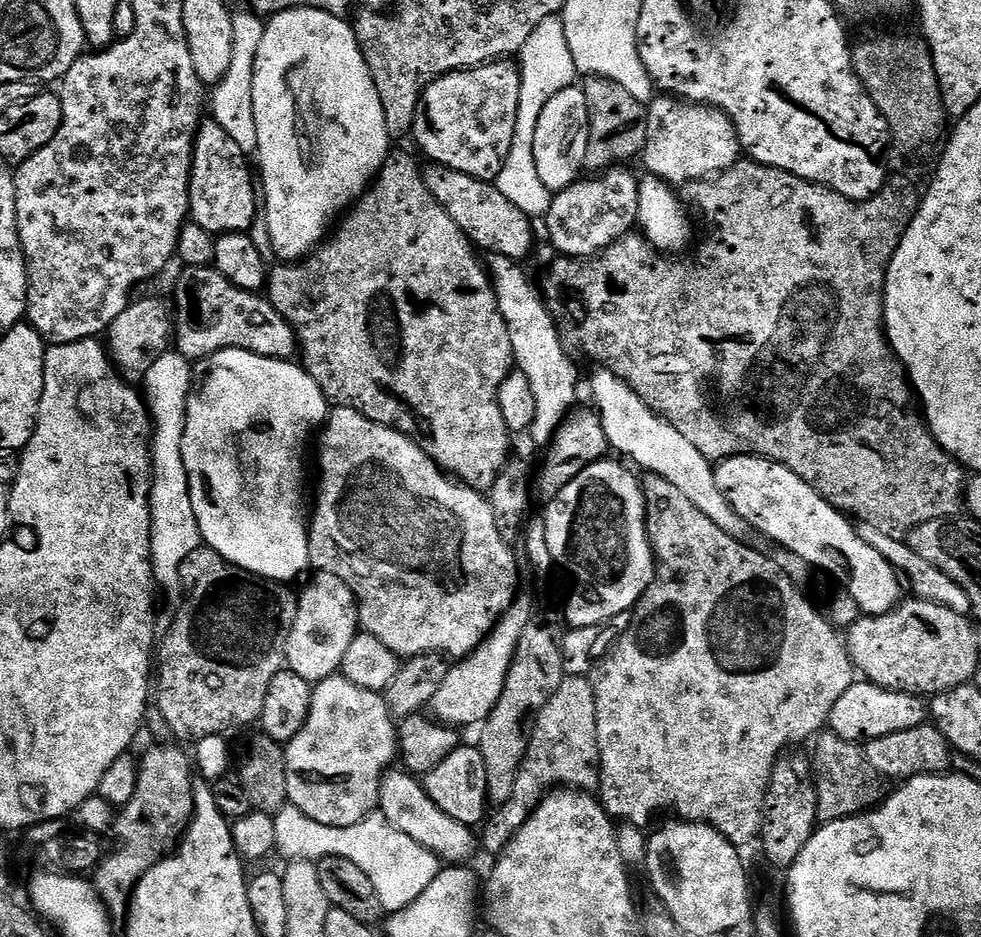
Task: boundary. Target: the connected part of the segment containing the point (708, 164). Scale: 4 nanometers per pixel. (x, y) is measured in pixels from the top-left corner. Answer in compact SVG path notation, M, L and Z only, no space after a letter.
M660 94L647 105L643 118L646 142L642 161L651 175L669 186L709 179L741 159L742 149L736 128L721 109Z

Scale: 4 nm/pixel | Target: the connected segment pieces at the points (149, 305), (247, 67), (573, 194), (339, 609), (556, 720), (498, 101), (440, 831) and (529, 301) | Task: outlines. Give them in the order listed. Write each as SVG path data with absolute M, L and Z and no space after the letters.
M151 294L143 300L133 299L114 318L106 333L106 347L115 371L129 382L143 381L144 375L158 362L158 358L167 355L174 344L174 312L164 300Z
M251 11L236 12L232 17L234 30L234 54L230 58L230 70L211 89L211 119L222 128L236 144L240 151L252 154L256 151L258 132L254 122L254 106L252 105L252 86L254 84L254 62L258 58L258 46L262 42L264 24L261 17Z
M624 166L609 168L593 175L592 180L580 178L575 184L555 193L546 217L548 240L559 255L574 260L599 257L611 244L629 235L637 227L640 207L640 180Z
M317 571L315 575L316 577L305 586L304 593L295 601L296 617L288 629L288 641L284 647L287 671L298 674L298 678L307 680L313 686L340 672L342 658L346 658L346 649L358 634L356 596L350 590L350 586L346 586L342 578L334 578L334 574Z
M565 676L562 686L554 690L550 702L546 702L546 706L542 706L542 710L536 713L530 729L526 758L518 770L514 794L510 802L495 809L483 825L483 851L485 848L491 854L503 852L514 834L526 826L532 811L539 806L545 795L557 786L571 786L581 790L596 790L600 786L598 710L588 676Z
M507 59L440 76L422 94L411 139L416 139L431 163L494 182L514 142L519 93L519 67Z
M389 770L384 773L384 781L380 784L380 803L378 805L379 815L384 816L402 834L414 838L423 848L433 852L440 857L441 861L452 866L460 866L478 852L478 836L471 827L446 814L446 810L438 810L426 794L423 783L407 770Z
M489 255L486 271L496 291L498 310L510 330L510 346L515 367L530 381L530 390L534 390L534 422L530 437L536 444L548 446L560 425L577 407L576 368L560 341L558 321L550 311L543 295L532 285L532 280L523 272L521 265L505 256Z

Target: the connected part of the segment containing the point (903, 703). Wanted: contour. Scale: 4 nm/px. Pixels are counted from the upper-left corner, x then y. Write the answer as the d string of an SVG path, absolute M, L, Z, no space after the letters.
M853 682L850 690L834 702L834 710L830 710L827 727L838 738L846 742L863 744L865 740L886 738L890 734L898 734L898 730L914 730L925 723L926 704L919 696L911 696L909 692L891 692L879 688L877 684Z

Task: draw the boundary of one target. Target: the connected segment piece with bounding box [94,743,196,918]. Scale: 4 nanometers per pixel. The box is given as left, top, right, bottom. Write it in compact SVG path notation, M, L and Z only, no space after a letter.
M175 743L160 744L157 748L152 748L143 757L139 757L138 763L138 786L134 786L134 796L130 802L126 802L123 808L119 809L114 820L114 833L116 832L116 849L110 851L103 857L100 864L94 871L94 887L96 893L103 900L105 908L113 917L123 917L126 912L126 901L130 893L136 887L136 881L146 870L150 870L159 860L163 860L179 845L183 835L188 831L189 824L192 823L192 811L196 808L194 802L194 764L180 747Z

